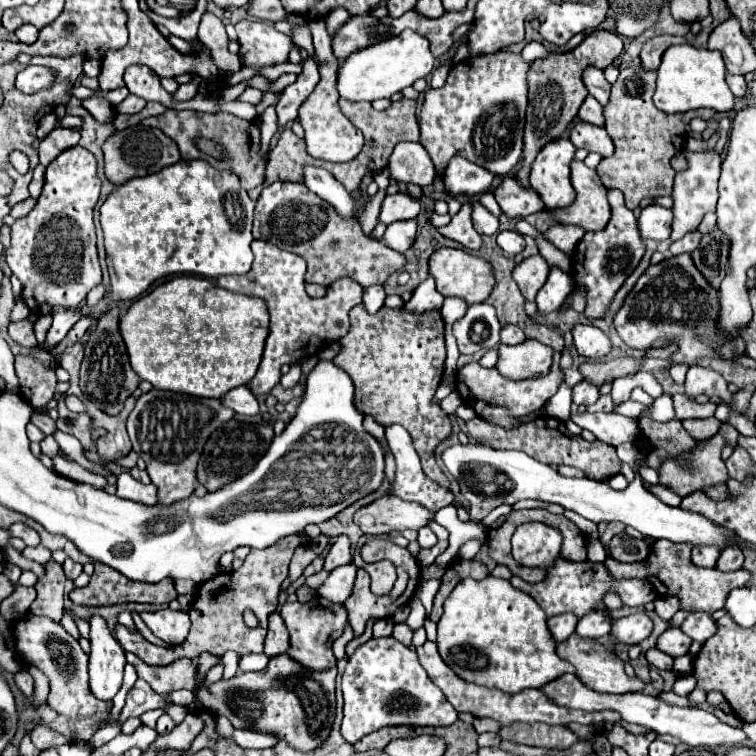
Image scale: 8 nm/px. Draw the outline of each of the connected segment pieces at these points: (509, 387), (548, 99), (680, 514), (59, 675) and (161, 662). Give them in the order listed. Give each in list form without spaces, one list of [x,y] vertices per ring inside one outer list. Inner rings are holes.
[[[560,354],[554,356],[554,364],[548,376],[528,378],[528,380],[510,380],[502,376],[495,367],[484,368],[478,362],[470,362],[456,372],[456,388],[464,398],[464,402],[470,404],[478,416],[484,416],[488,422],[498,424],[502,428],[510,428],[514,418],[540,410],[556,394],[562,382],[562,370],[558,368],[558,362],[560,362]]]
[[[594,30],[574,50],[570,50],[566,54],[550,54],[550,58],[536,60],[532,64],[532,70],[528,72],[530,88],[528,88],[528,112],[526,112],[526,128],[524,128],[524,152],[522,152],[522,162],[520,162],[522,168],[514,174],[514,178],[518,180],[518,184],[522,188],[530,188],[528,172],[530,172],[530,166],[536,160],[538,152],[546,144],[554,142],[556,138],[560,138],[564,134],[564,130],[576,118],[580,104],[588,96],[586,86],[582,82],[582,72],[588,66],[596,66],[596,68],[604,70],[606,66],[610,66],[614,62],[614,58],[622,52],[622,48],[624,48],[624,44],[614,32]]]
[[[627,442],[616,447],[619,459],[628,463],[636,472],[636,480],[630,482],[628,488],[622,492],[610,488],[606,482],[598,482],[592,478],[564,478],[550,466],[540,464],[538,460],[530,458],[524,452],[494,450],[494,448],[482,446],[482,444],[450,446],[442,454],[442,460],[444,460],[448,472],[458,480],[464,498],[470,502],[470,520],[472,522],[480,522],[484,516],[488,516],[490,510],[494,510],[500,504],[512,506],[518,500],[532,498],[532,500],[542,500],[542,502],[550,502],[550,504],[560,504],[562,508],[572,510],[594,524],[618,520],[626,526],[636,528],[644,536],[652,536],[656,540],[666,538],[670,542],[692,542],[694,546],[696,544],[716,544],[720,548],[726,548],[728,536],[736,536],[732,530],[724,530],[722,526],[708,522],[708,518],[704,518],[700,514],[692,514],[682,508],[666,506],[660,498],[656,498],[652,492],[648,492],[642,486],[642,478],[638,474],[638,467],[634,464],[638,450],[636,442]]]
[[[28,616],[16,624],[16,652],[22,662],[36,664],[50,678],[48,706],[66,718],[76,716],[94,716],[112,708],[112,702],[100,702],[92,698],[88,690],[88,656],[82,652],[80,644],[62,628],[48,618]]]
[[[292,534],[288,538],[282,538],[276,546],[270,546],[268,550],[250,550],[250,554],[246,556],[240,570],[234,570],[232,574],[218,574],[216,578],[212,578],[210,582],[200,586],[198,598],[190,608],[192,628],[190,628],[190,634],[184,644],[174,646],[174,648],[154,646],[154,644],[146,642],[140,636],[140,632],[130,632],[128,628],[118,624],[116,634],[118,634],[120,646],[126,652],[136,654],[140,660],[144,660],[146,664],[152,664],[152,666],[166,666],[182,656],[196,658],[204,650],[208,650],[216,656],[222,656],[226,650],[234,650],[240,656],[248,654],[248,652],[262,652],[266,630],[268,630],[268,616],[272,612],[276,612],[276,608],[278,608],[278,594],[280,594],[280,586],[282,586],[284,578],[288,576],[290,558],[292,558],[294,550],[304,544],[308,544],[308,540],[302,534]],[[246,608],[252,608],[260,620],[258,628],[254,628],[254,630],[248,628],[242,620],[242,614]]]

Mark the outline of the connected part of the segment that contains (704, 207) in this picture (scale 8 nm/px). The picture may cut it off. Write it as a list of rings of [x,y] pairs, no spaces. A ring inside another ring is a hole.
[[[686,152],[688,158],[688,170],[678,172],[674,180],[674,224],[672,224],[672,240],[680,240],[688,232],[696,230],[698,224],[702,222],[706,212],[716,210],[716,200],[718,200],[718,178],[720,178],[720,156],[716,152]]]

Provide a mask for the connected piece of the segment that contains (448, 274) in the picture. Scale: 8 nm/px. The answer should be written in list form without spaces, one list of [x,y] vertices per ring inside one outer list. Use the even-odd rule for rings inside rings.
[[[440,248],[432,254],[430,274],[436,278],[436,286],[442,296],[458,296],[458,298],[466,300],[468,304],[484,302],[496,284],[494,270],[488,260],[472,256],[464,250],[456,250],[456,248]]]

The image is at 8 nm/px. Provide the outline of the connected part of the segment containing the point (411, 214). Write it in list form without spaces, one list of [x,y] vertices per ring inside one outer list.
[[[406,192],[388,194],[384,198],[384,204],[382,204],[380,222],[392,224],[392,222],[414,219],[419,214],[419,206],[421,205],[418,200],[406,194]]]

